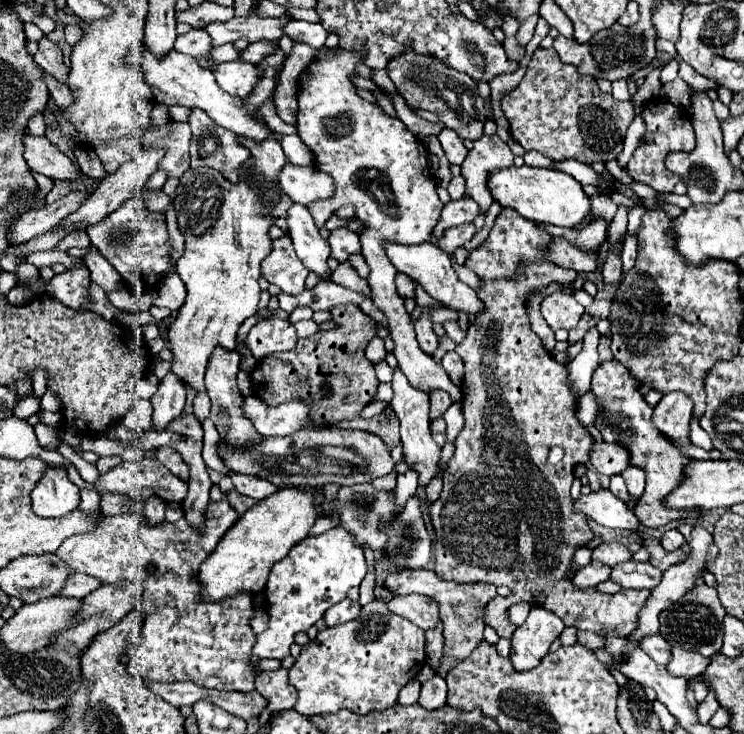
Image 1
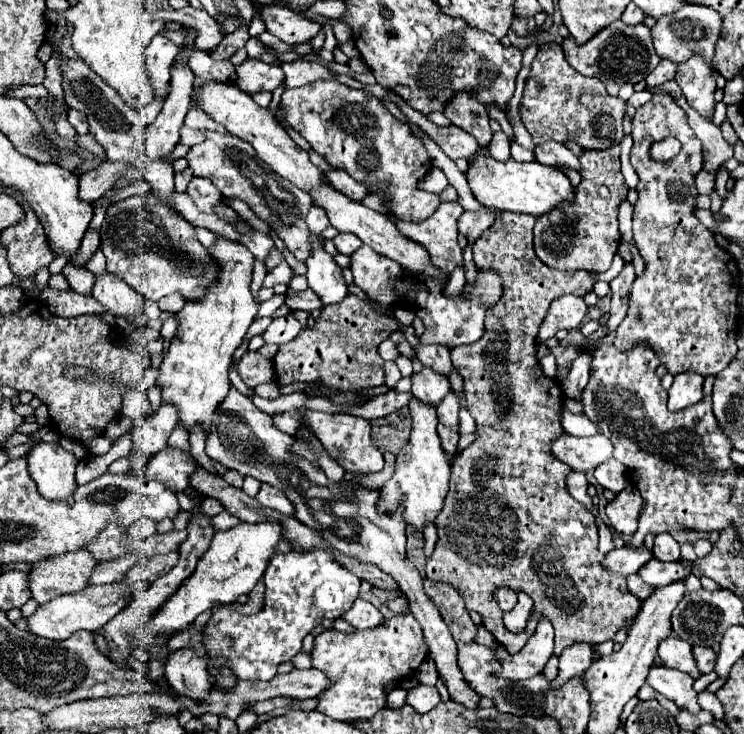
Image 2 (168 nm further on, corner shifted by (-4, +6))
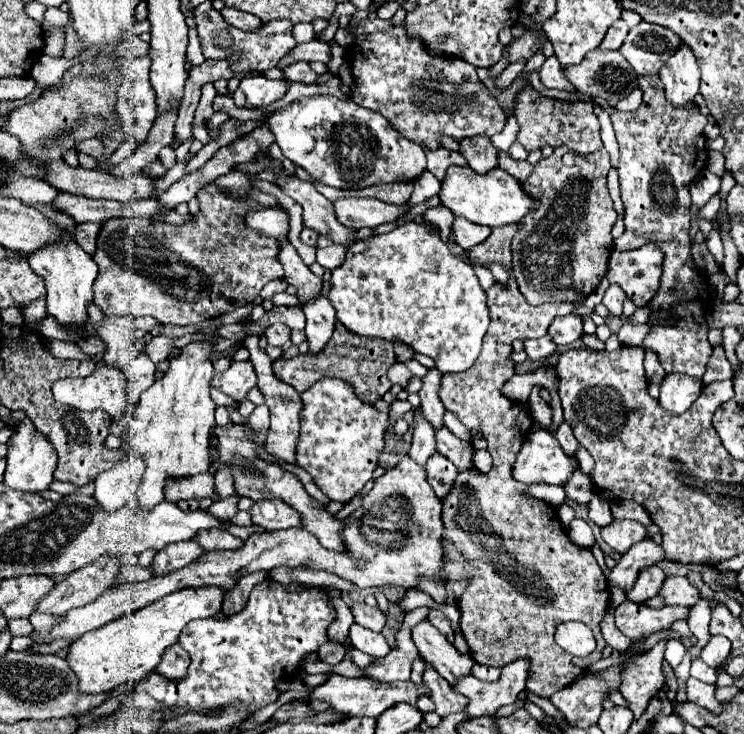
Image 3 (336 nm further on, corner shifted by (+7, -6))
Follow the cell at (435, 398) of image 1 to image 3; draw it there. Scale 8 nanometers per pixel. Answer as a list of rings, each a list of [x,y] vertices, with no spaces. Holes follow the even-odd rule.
[[[441,428],[435,432],[435,440],[437,440],[437,452],[443,454],[445,458],[449,458],[459,472],[473,468],[473,446],[465,440],[459,440],[457,436],[453,436],[447,428]]]

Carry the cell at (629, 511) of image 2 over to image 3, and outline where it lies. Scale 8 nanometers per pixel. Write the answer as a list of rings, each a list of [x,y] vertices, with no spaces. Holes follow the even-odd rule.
[[[613,520],[611,526],[601,528],[601,536],[619,554],[625,554],[633,544],[649,538],[647,528],[635,520]]]

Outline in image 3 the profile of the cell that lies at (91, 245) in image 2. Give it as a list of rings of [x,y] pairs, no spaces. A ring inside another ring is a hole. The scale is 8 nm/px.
[[[95,222],[77,224],[77,228],[75,228],[75,240],[77,240],[77,244],[79,244],[85,252],[91,252],[91,254],[95,252],[97,234],[99,234],[99,224],[95,224]]]

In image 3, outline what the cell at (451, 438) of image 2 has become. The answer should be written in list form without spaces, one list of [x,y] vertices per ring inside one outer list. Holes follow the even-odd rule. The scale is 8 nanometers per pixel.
[[[439,452],[433,454],[425,466],[427,472],[427,482],[431,484],[431,488],[435,490],[435,494],[443,500],[449,490],[455,484],[457,478],[457,468],[453,468],[453,464],[449,464],[449,460],[445,460],[445,456],[441,456]]]

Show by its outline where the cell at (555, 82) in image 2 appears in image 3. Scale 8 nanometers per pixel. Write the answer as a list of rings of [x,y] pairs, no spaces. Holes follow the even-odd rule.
[[[527,88],[517,96],[515,116],[521,128],[517,140],[525,146],[527,152],[539,150],[547,144],[553,148],[563,144],[567,148],[573,148],[579,154],[591,154],[603,148],[603,142],[599,138],[599,120],[593,114],[593,104],[589,102],[573,102],[573,104],[559,102],[559,100],[543,98],[533,88]]]

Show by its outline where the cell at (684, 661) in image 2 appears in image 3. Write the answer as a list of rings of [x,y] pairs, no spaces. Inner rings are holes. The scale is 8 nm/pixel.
[[[691,678],[687,682],[687,700],[699,704],[701,708],[705,708],[709,712],[721,712],[721,702],[715,700],[715,686],[703,684],[695,678]]]

